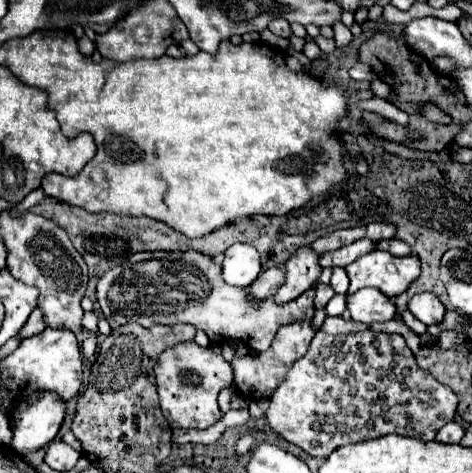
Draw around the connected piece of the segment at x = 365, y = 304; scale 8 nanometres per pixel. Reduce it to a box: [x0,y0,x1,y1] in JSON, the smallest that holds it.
[348,288,396,322]

